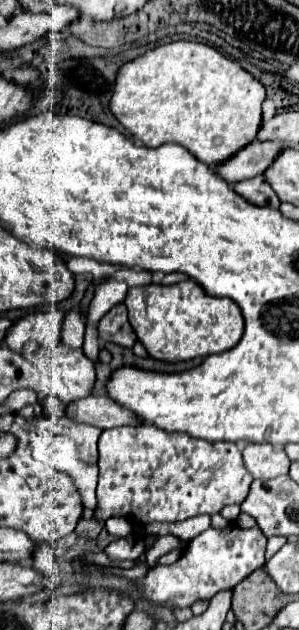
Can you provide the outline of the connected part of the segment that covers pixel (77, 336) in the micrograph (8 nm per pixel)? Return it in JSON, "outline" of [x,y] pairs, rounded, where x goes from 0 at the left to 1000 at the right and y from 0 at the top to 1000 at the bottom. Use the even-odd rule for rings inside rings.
{"outline":[[[247,492],[227,495],[214,505],[207,543],[227,552],[274,552],[274,546],[281,546],[281,511],[268,508],[268,498]]]}

